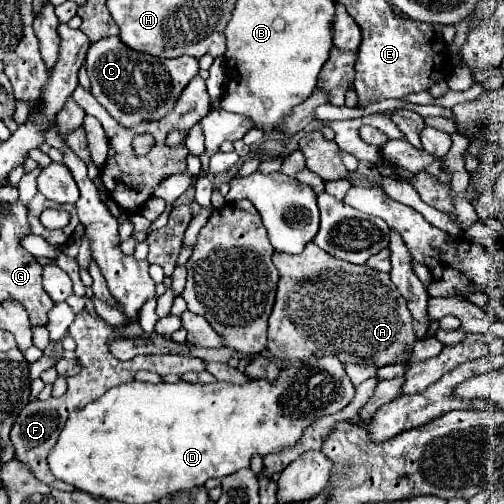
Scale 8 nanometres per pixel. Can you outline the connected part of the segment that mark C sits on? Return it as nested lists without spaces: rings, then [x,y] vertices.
[[[109,37],[93,43],[87,51],[87,73],[91,79],[93,97],[107,113],[123,127],[135,127],[145,121],[159,121],[169,115],[177,103],[177,95],[197,75],[195,57],[159,59],[147,53],[137,53],[121,43],[119,37]]]

